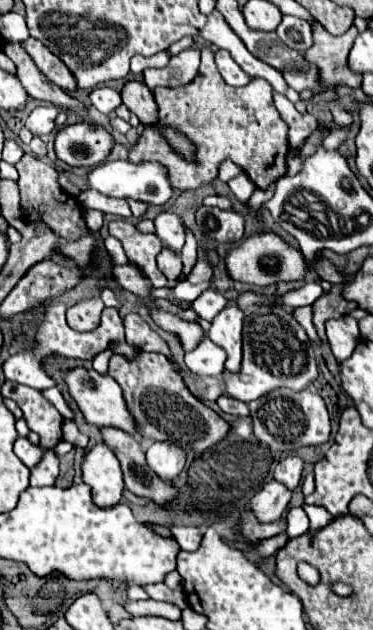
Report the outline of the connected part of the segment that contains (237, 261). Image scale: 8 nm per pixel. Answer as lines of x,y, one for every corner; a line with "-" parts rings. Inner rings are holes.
263,231
259,235
245,239
237,249
233,249
229,253
227,269
229,269
229,275
237,281
245,281
245,283
253,283
257,287
265,287
265,285
279,283
279,281
303,279
303,275
307,271
307,263
303,259
303,255
293,245
285,243
279,235
275,235
271,231

